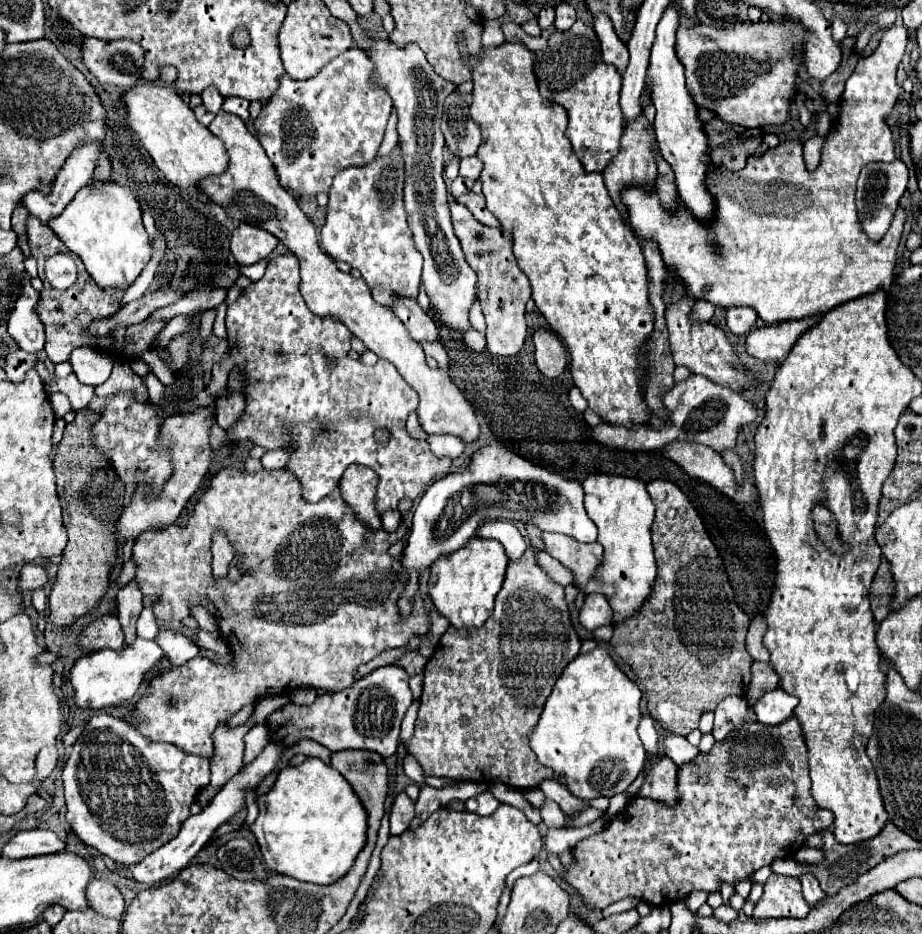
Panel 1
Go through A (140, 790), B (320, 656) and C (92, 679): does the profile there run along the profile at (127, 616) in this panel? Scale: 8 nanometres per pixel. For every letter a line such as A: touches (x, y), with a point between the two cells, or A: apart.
A: apart
B: touches (139, 586)
C: touches (131, 643)

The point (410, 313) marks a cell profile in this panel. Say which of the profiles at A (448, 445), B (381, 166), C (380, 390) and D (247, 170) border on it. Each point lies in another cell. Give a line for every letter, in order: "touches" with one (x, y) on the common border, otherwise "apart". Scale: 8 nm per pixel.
A: apart
B: touches (402, 297)
C: apart
D: touches (404, 325)

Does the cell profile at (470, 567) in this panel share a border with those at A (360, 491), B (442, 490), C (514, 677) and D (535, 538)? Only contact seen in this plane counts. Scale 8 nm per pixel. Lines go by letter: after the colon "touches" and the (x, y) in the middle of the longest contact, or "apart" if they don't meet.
A: apart
B: touches (451, 551)
C: touches (492, 608)
D: apart

